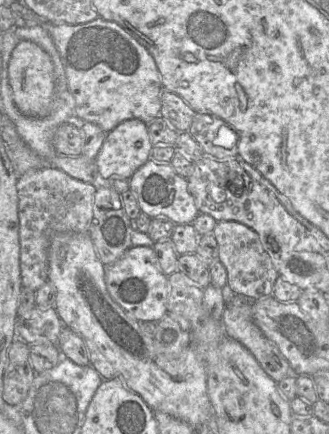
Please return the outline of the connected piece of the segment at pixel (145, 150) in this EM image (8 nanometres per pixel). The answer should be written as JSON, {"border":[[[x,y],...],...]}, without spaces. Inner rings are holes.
{"border":[[[129,119],[119,123],[106,134],[102,147],[95,158],[98,180],[130,179],[150,159],[152,146],[148,124],[139,119]]]}

